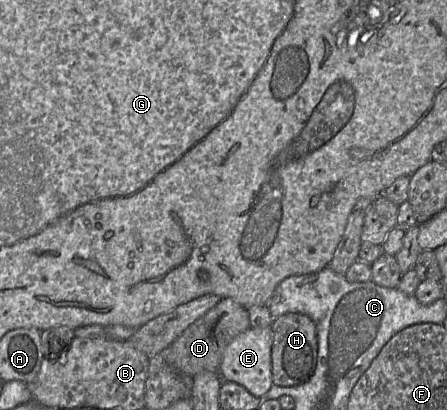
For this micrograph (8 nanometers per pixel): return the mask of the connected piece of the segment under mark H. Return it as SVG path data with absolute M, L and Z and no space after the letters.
M285 313L275 318L271 328L273 331L271 348L273 384L291 387L307 382L314 373L318 355L317 328L314 321L305 314Z

